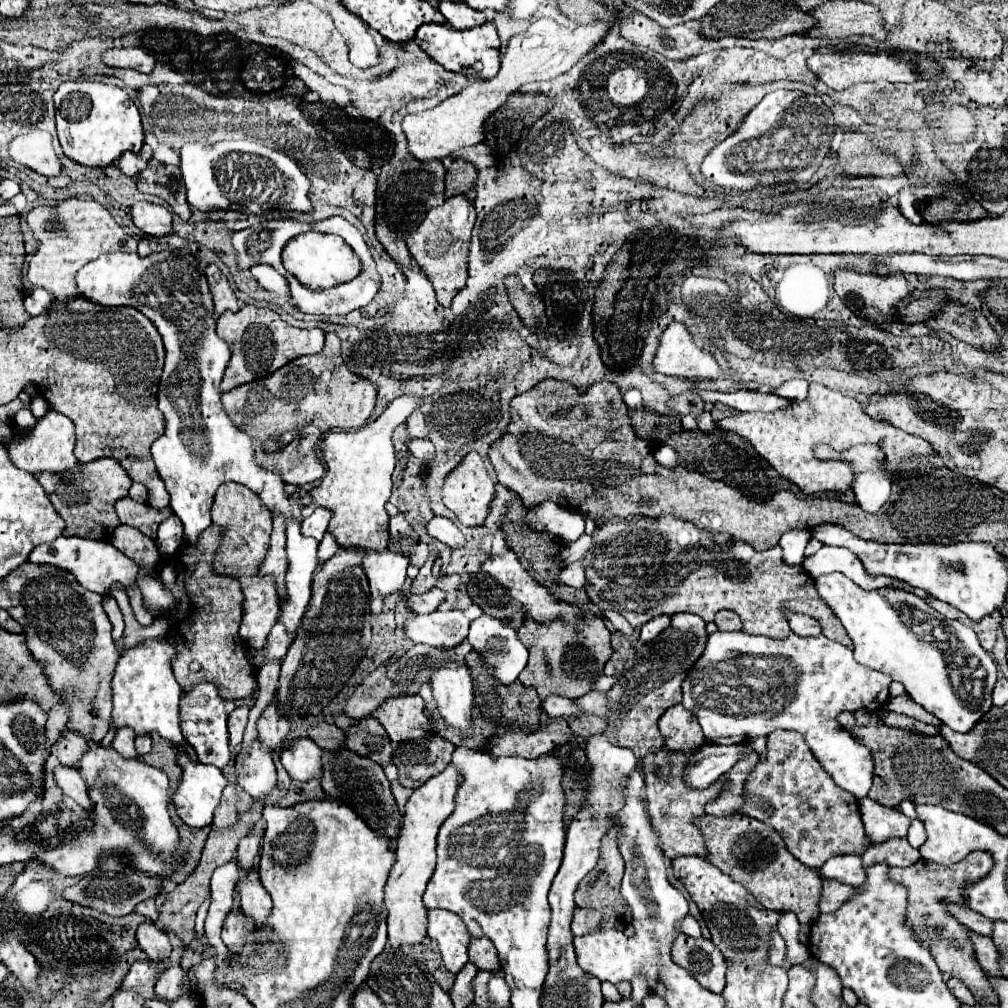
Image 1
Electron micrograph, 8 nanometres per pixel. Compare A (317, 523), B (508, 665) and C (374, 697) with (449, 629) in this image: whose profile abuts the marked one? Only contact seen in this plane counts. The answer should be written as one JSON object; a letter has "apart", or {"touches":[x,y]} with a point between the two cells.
{"A":"apart","B":{"touches":[468,630]},"C":{"touches":[426,644]}}

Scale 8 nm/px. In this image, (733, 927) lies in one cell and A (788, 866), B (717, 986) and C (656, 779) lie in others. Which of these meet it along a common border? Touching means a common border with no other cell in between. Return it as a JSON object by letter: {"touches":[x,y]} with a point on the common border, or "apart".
{"A":{"touches":[742,886]},"B":{"touches":[719,950]},"C":{"touches":[687,855]}}

